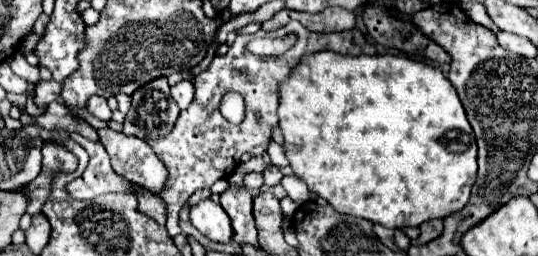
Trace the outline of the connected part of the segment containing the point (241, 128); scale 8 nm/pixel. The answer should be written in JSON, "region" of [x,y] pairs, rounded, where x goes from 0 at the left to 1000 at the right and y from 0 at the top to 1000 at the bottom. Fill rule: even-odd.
{"region":[[[524,105],[513,121],[476,121],[472,137],[442,137],[435,168],[428,176],[428,199],[420,215],[401,215],[383,277],[361,301],[361,340],[364,371],[361,395],[346,434],[335,434],[335,457],[320,512],[309,535],[279,543],[279,574],[286,598],[309,637],[309,660],[316,676],[312,691],[312,730],[309,754],[301,754],[301,777],[312,801],[312,855],[309,855],[309,902],[316,926],[327,926],[335,910],[331,879],[331,824],[346,793],[346,777],[375,730],[394,730],[398,707],[416,699],[428,684],[428,668],[439,660],[439,637],[446,637],[446,613],[454,598],[465,598],[468,613],[487,605],[502,551],[506,551],[506,512],[517,488],[517,340],[539,301],[543,270],[550,246],[580,207],[591,199],[625,199],[639,215],[699,215],[699,184],[680,168],[669,137],[658,152],[658,113],[654,121],[632,121],[632,129],[580,129],[565,105]],[[546,129],[554,152],[546,184],[539,184],[524,215],[506,215],[506,223],[480,223],[457,199],[457,160],[465,145],[532,145]],[[439,355],[454,379],[457,395],[457,457],[446,488],[424,480],[409,449],[409,395],[416,363]],[[487,434],[487,457],[476,465],[472,441]]]}

